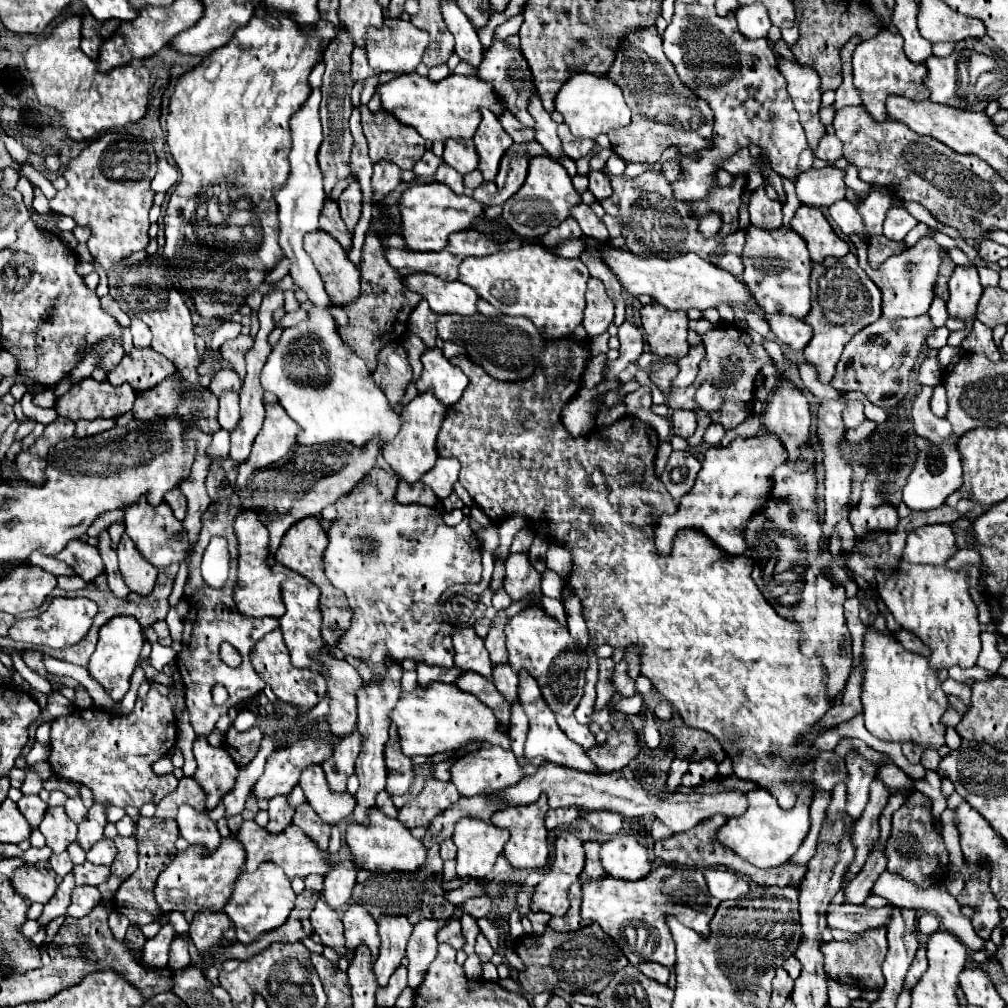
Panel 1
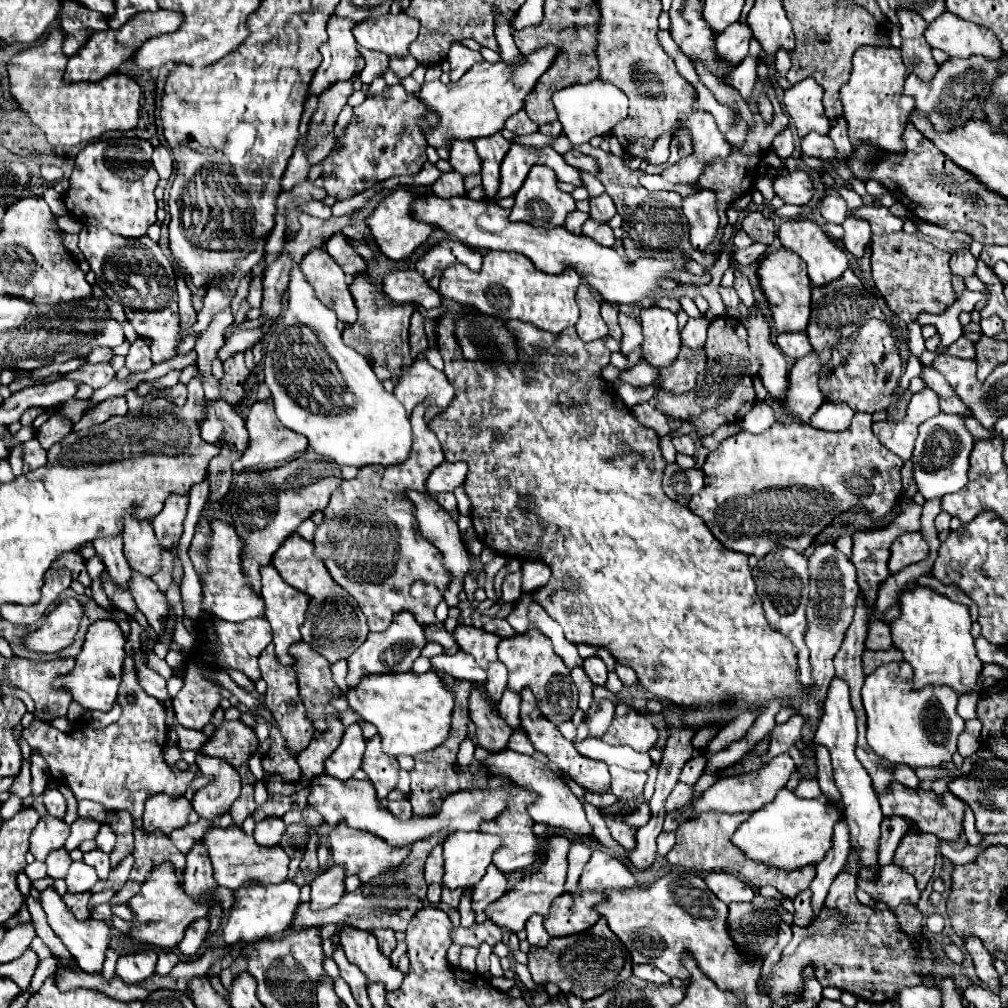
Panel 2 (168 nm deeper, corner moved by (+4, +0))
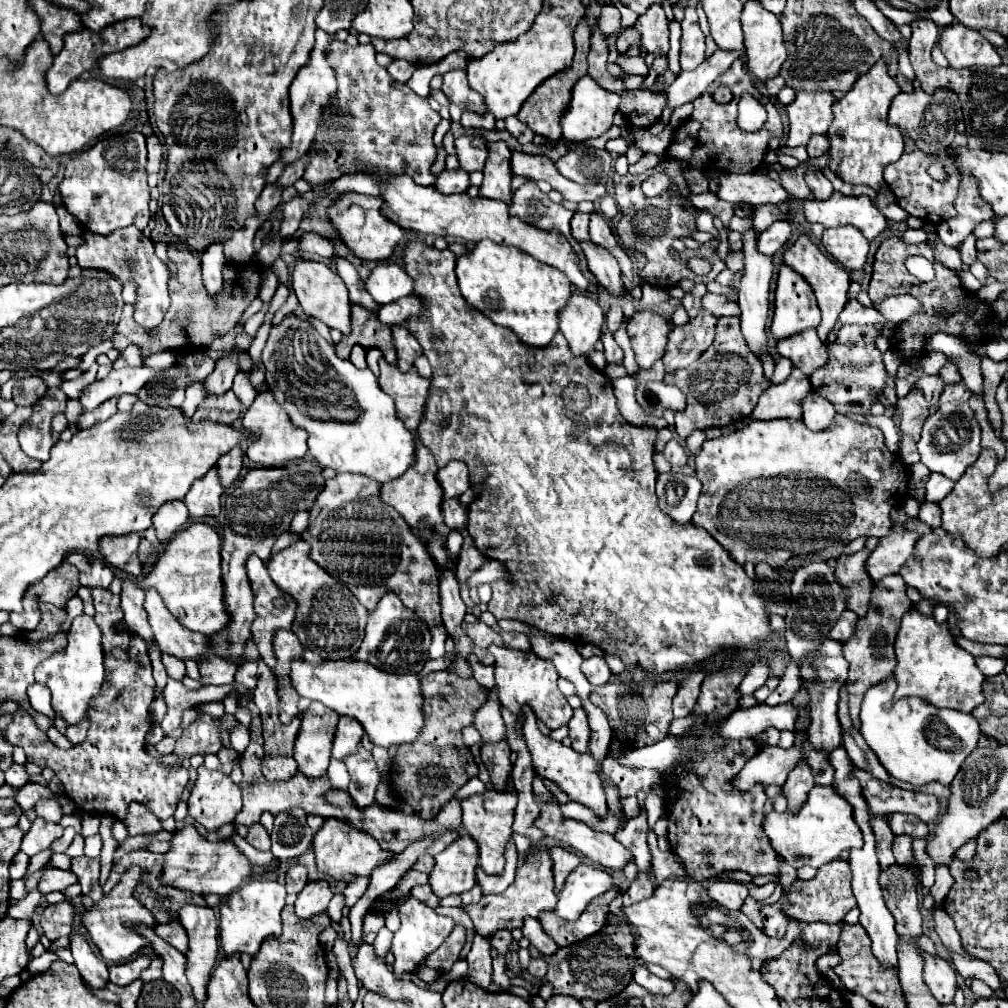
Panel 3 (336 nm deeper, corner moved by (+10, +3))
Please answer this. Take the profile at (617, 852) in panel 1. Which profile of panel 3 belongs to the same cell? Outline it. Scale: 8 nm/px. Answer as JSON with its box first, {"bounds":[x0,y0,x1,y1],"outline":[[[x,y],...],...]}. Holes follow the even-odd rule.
{"bounds":[554,862,612,920],"outline":[[[580,862],[576,870],[564,882],[562,892],[558,894],[558,904],[554,912],[562,920],[578,920],[584,908],[600,894],[612,888],[612,878],[604,868],[596,868],[590,862]]]}

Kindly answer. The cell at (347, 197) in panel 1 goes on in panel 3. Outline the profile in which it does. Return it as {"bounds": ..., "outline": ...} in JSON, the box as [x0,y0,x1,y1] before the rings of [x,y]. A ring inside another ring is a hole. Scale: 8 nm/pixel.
{"bounds":[304,40,440,186],"outline":[[[332,40],[332,46],[328,46],[328,62],[332,70],[336,72],[338,80],[338,90],[332,94],[332,100],[328,100],[328,106],[324,106],[324,114],[320,116],[320,132],[344,132],[346,142],[330,142],[330,136],[322,140],[322,148],[314,152],[314,156],[306,164],[304,178],[310,184],[326,184],[330,180],[336,180],[340,176],[338,166],[344,162],[362,162],[366,166],[374,166],[384,170],[392,170],[394,174],[410,174],[416,184],[422,186],[434,186],[436,184],[436,174],[432,174],[432,164],[436,160],[436,148],[432,142],[434,128],[440,122],[440,116],[430,110],[426,98],[416,96],[412,88],[406,84],[396,82],[388,70],[384,70],[376,62],[376,52],[372,44],[358,44],[358,46],[348,46],[346,42]]]}

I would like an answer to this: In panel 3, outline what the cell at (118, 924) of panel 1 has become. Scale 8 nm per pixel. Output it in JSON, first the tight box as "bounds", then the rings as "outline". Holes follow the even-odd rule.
{"bounds":[70,934,108,990],"outline":[[[82,934],[72,936],[70,950],[72,950],[72,956],[74,956],[74,964],[80,970],[84,982],[94,990],[106,988],[106,984],[108,984],[108,966],[102,958],[98,958],[92,952],[90,944],[82,938]]]}

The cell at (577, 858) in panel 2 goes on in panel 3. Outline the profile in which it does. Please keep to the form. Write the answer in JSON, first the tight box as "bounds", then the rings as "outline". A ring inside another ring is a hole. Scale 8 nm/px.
{"bounds":[550,848,580,892],"outline":[[[550,848],[550,858],[552,858],[552,874],[554,874],[554,886],[556,892],[562,890],[566,876],[580,864],[580,858],[576,854],[570,854],[564,848]]]}

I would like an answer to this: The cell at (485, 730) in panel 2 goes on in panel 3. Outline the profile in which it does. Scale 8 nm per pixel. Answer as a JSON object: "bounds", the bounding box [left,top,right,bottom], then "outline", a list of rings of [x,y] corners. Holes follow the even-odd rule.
{"bounds":[482,740,512,790],"outline":[[[506,740],[498,744],[484,742],[482,746],[482,762],[490,774],[492,786],[498,790],[510,790],[508,780],[512,774],[512,762],[510,762],[510,746]]]}

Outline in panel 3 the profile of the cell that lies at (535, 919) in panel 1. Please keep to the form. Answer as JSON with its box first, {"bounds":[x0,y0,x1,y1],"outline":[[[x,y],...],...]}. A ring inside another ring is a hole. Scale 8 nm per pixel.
{"bounds":[522,918,558,956],"outline":[[[526,918],[522,932],[524,932],[524,938],[526,938],[540,954],[550,956],[550,954],[554,954],[554,952],[558,950],[558,944],[544,932],[544,928],[542,928],[542,924],[540,924],[538,918]]]}

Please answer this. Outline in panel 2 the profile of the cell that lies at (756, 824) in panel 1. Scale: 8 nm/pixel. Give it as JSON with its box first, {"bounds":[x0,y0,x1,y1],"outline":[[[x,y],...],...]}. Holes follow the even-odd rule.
{"bounds":[732,787,840,869],"outline":[[[782,787],[774,801],[754,811],[748,821],[744,821],[732,835],[732,843],[752,861],[762,865],[772,865],[776,869],[798,869],[808,863],[818,863],[830,849],[834,823],[840,819],[838,805],[828,805],[828,799],[820,795],[818,799],[800,799],[794,791]]]}

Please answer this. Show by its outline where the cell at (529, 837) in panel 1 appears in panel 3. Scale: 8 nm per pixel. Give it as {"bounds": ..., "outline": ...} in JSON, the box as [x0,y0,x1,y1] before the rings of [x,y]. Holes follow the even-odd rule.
{"bounds":[460,788,516,874],"outline":[[[494,788],[484,794],[472,794],[460,802],[462,806],[462,828],[478,844],[480,868],[486,874],[500,874],[504,870],[504,846],[512,836],[512,818],[516,814],[516,792],[496,792]]]}

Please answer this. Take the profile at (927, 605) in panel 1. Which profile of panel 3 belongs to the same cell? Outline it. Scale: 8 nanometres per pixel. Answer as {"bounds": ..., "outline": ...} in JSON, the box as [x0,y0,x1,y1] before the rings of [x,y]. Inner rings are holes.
{"bounds":[894,608,984,712],"outline":[[[916,608],[904,614],[900,632],[896,636],[896,668],[894,680],[898,684],[896,698],[918,696],[938,708],[952,708],[960,712],[972,712],[984,702],[982,682],[984,676],[974,664],[974,656],[958,648],[952,640],[948,626],[938,626],[934,618],[922,616]]]}

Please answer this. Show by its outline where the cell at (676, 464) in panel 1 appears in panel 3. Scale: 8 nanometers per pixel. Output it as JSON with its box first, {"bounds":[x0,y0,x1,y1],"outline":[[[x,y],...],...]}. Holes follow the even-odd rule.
{"bounds":[656,474,700,524],"outline":[[[660,474],[656,482],[658,508],[668,514],[676,524],[688,524],[696,510],[700,496],[700,482],[696,476],[686,474]]]}

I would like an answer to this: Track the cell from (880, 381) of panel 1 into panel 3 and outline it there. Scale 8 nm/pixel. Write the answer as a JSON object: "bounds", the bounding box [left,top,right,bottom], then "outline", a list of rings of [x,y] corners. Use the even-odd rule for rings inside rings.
{"bounds":[810,326,886,414],"outline":[[[844,326],[836,338],[836,342],[828,344],[828,364],[818,368],[810,382],[812,388],[824,396],[826,400],[830,400],[830,404],[836,408],[838,414],[844,412],[856,412],[856,414],[868,414],[870,412],[870,402],[872,402],[872,394],[880,394],[886,386],[886,368],[882,364],[882,356],[878,356],[872,348],[874,336],[872,332],[868,332],[868,328],[872,326]]]}

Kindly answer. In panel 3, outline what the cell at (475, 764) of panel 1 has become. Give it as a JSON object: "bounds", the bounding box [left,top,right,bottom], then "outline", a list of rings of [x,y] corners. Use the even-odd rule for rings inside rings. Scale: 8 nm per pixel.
{"bounds":[536,804,634,870],"outline":[[[544,804],[544,806],[542,806],[542,816],[536,820],[536,826],[538,826],[546,836],[560,840],[564,846],[574,848],[574,850],[580,852],[584,858],[592,860],[594,864],[598,864],[598,866],[602,866],[602,868],[606,868],[606,870],[624,870],[624,866],[634,860],[632,852],[626,850],[626,848],[614,838],[614,834],[596,832],[596,830],[588,828],[588,826],[582,824],[582,822],[562,818],[558,804]]]}

